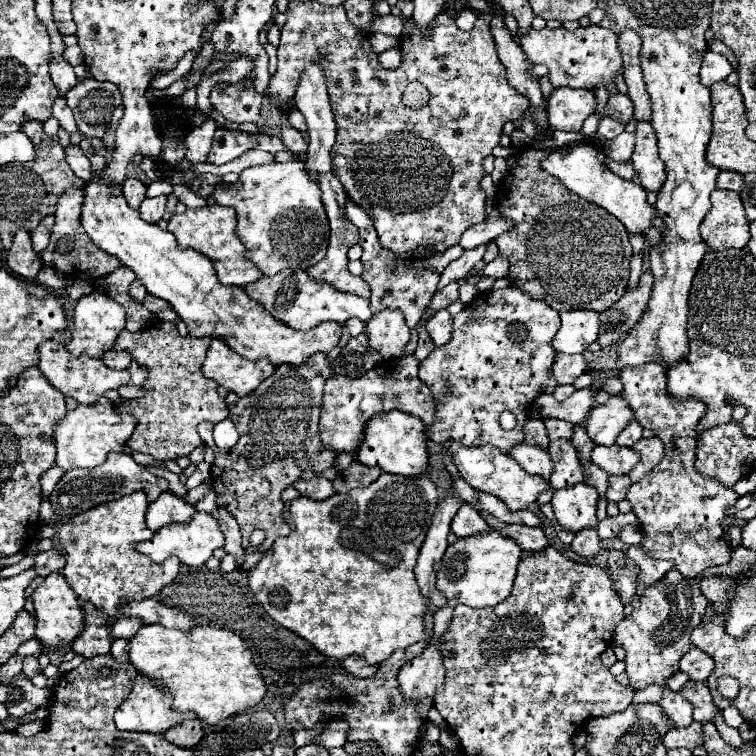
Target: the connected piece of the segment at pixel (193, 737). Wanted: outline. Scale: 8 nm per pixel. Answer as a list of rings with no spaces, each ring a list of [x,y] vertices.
[[[194,718],[194,720],[186,720],[174,728],[170,728],[164,736],[168,738],[168,742],[176,744],[176,746],[184,746],[184,748],[192,748],[196,746],[202,736],[206,734],[206,728],[204,728],[204,722]]]

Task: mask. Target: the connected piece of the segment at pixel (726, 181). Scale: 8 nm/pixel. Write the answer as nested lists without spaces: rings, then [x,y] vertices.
[[[720,172],[718,174],[718,188],[726,188],[726,190],[734,190],[738,192],[742,188],[742,176],[738,172]]]

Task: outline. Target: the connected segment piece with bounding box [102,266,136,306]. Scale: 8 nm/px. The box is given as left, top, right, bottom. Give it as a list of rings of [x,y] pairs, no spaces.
[[[120,266],[118,270],[112,272],[112,276],[106,276],[106,278],[102,278],[102,280],[104,280],[106,286],[110,288],[110,296],[112,296],[118,304],[126,306],[128,302],[132,302],[132,298],[130,298],[130,294],[128,294],[128,286],[134,282],[134,278],[136,278],[136,276],[134,276],[126,266]]]

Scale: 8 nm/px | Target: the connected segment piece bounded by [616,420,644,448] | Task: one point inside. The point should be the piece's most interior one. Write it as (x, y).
(632, 432)

